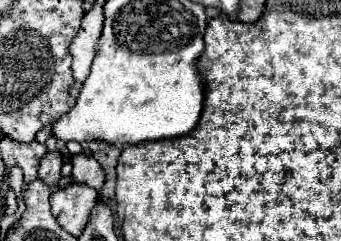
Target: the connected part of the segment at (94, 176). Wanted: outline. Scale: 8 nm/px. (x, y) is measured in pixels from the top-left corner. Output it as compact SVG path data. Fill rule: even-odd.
M76 154L70 158L72 162L72 184L86 184L90 188L100 190L104 184L104 172L96 158L86 154Z

